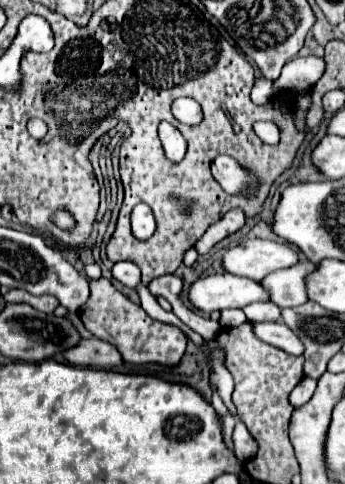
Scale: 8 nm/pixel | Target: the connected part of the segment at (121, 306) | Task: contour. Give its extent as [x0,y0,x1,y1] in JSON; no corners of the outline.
[80,278,188,366]

